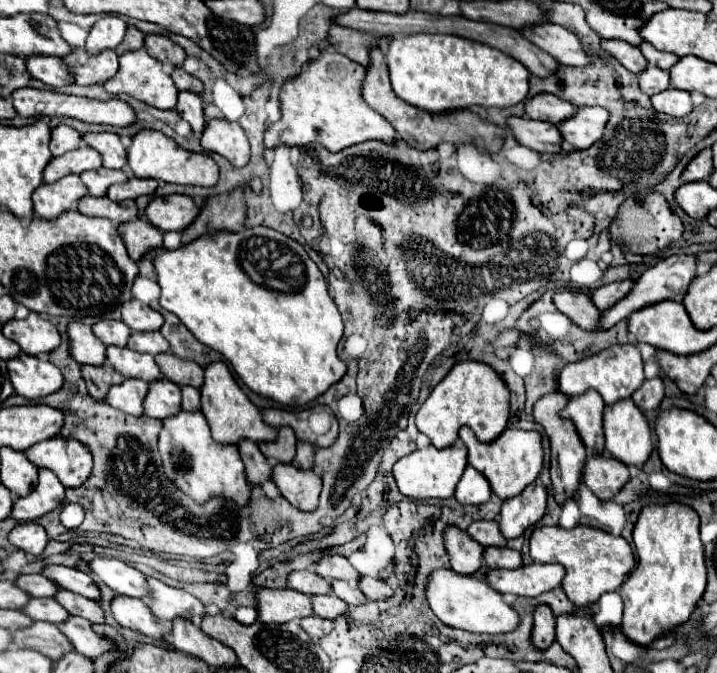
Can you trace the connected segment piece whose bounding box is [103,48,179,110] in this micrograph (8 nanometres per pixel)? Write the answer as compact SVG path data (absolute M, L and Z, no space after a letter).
M141 48L139 52L127 52L119 58L119 76L115 76L115 80L107 82L103 88L111 94L119 94L119 92L125 92L149 106L155 106L155 108L161 108L161 110L173 110L177 106L177 86L173 82L173 78L169 74L163 72L163 64L159 64L159 60L153 60L145 48Z

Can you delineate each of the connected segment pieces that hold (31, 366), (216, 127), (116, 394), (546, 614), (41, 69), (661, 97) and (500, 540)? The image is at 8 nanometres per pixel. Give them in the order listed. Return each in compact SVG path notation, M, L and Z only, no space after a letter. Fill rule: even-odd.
M21 354L15 360L9 360L7 368L15 392L29 400L39 400L43 396L49 396L61 390L63 386L61 370L55 364L41 358Z
M211 120L203 132L201 146L207 154L221 154L235 168L243 168L249 162L249 142L237 122Z
M125 380L123 386L111 388L107 394L107 404L129 416L143 416L143 400L147 396L147 388L149 384L143 384L143 380Z
M541 604L535 610L535 626L531 640L539 650L547 650L555 640L555 614L547 604Z
M31 56L31 58L27 58L27 70L37 80L41 80L49 86L55 86L55 88L73 84L69 66L55 56Z
M667 88L665 92L651 96L651 102L657 112L663 112L663 114L669 114L675 118L683 118L693 110L693 102L691 102L689 92L675 90L675 88Z
M479 520L479 522L473 522L469 528L467 528L467 534L477 540L481 546L489 548L489 546L499 546L499 548L505 548L507 546L507 540L501 536L499 528L497 528L497 522L495 520Z

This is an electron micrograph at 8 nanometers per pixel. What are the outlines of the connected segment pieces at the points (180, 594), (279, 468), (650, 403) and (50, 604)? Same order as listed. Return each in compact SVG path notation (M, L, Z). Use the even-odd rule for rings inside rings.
M147 578L147 582L149 582L151 594L153 594L151 612L157 618L163 618L163 620L187 618L187 620L191 620L193 616L199 616L199 618L205 616L205 606L189 592L171 588L155 578ZM191 610L193 610L193 616L191 616Z
M277 464L273 468L273 482L283 498L303 512L317 510L321 494L321 478L313 470L299 470L291 464Z
M651 378L651 380L645 380L635 392L633 392L633 402L643 410L643 412L649 412L649 410L655 410L661 400L663 400L663 380L661 378Z
M31 598L31 604L27 604L23 612L27 612L33 620L45 620L51 624L61 624L71 616L57 600L47 598Z

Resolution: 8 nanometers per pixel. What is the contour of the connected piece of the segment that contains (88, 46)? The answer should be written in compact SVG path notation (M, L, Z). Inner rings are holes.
M105 16L101 18L89 32L89 38L85 42L85 50L91 56L97 56L103 50L115 50L127 32L127 22L119 16Z

